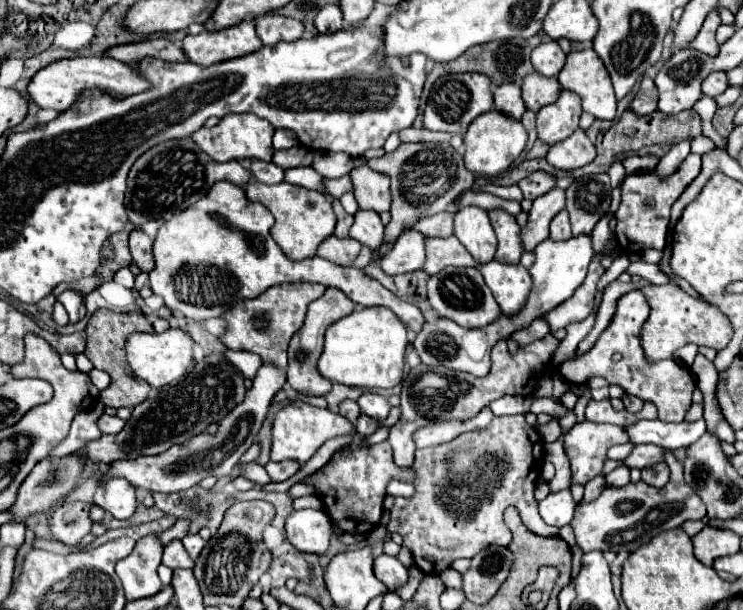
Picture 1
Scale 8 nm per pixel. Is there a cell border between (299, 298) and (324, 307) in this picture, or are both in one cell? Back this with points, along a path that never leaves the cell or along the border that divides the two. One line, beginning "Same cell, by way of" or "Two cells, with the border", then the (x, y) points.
Two cells, with the border (286, 369), (288, 366), (287, 352), (292, 337), (303, 327), (308, 307), (316, 299), (322, 297), (327, 288)

